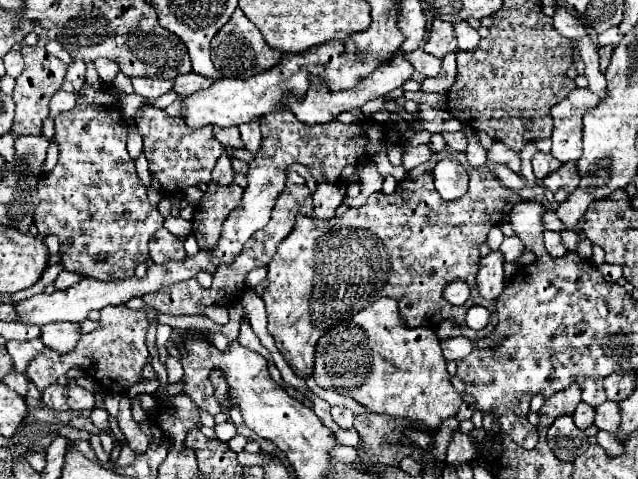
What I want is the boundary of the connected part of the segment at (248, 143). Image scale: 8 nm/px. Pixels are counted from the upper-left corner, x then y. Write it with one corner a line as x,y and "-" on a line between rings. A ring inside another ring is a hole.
251,120
249,123
239,125
241,140
245,144
245,150
257,152
261,146
261,129
259,120

